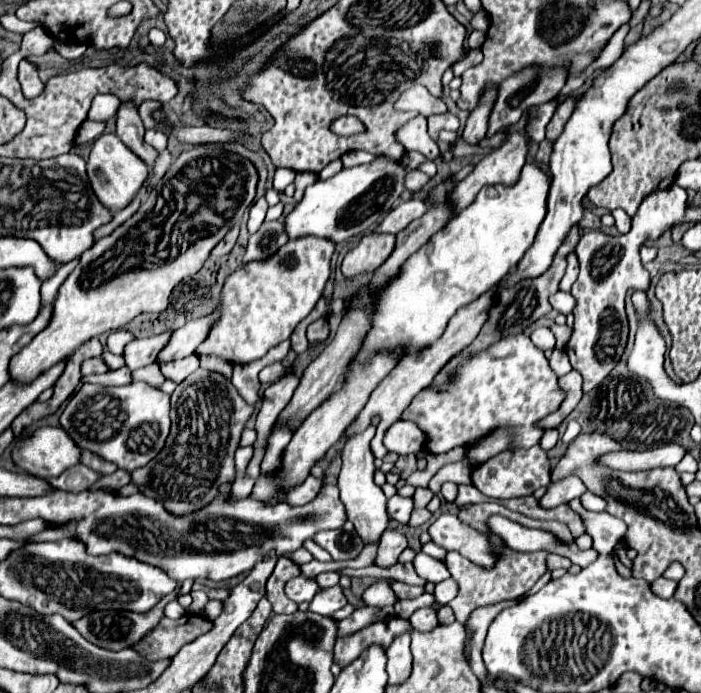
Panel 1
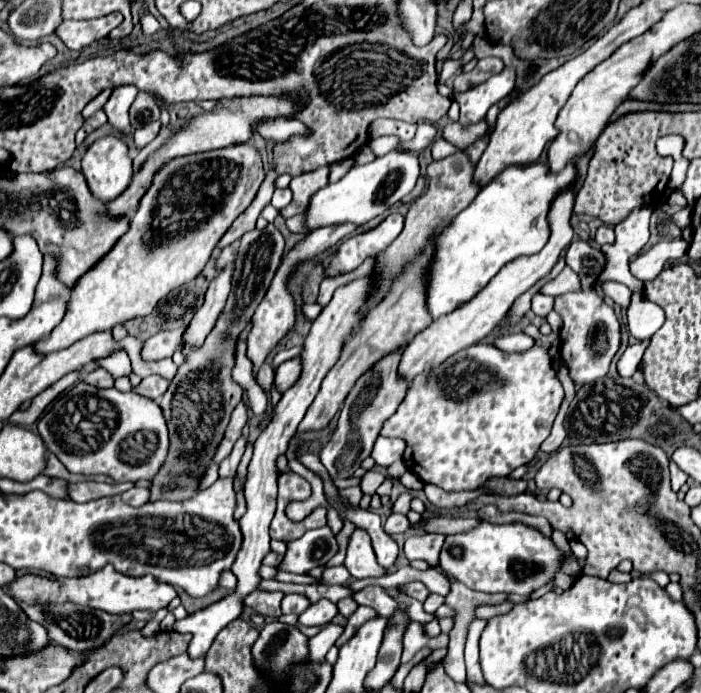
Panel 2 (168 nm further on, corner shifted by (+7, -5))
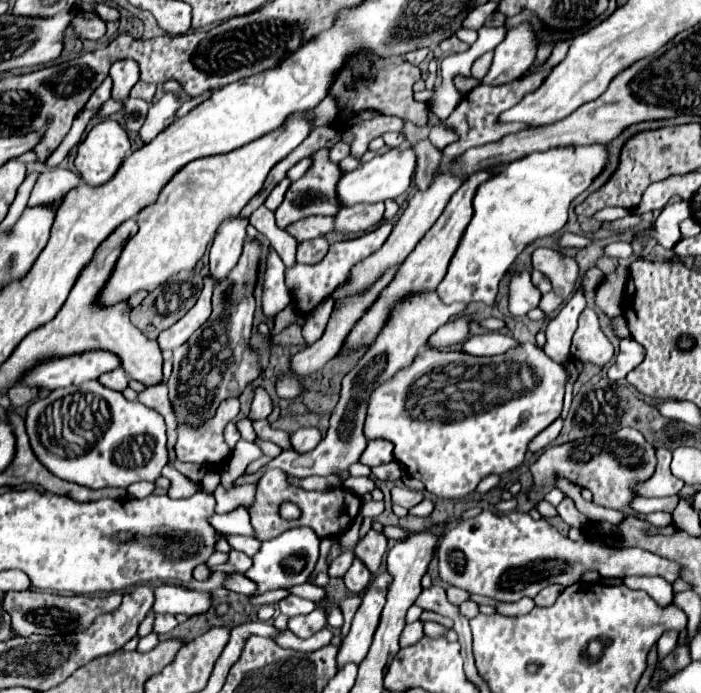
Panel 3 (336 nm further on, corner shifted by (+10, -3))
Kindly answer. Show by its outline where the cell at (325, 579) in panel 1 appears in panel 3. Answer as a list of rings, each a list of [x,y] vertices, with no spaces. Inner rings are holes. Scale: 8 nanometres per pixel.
[[[346,550],[346,552],[342,552],[332,564],[330,564],[330,570],[328,570],[328,574],[332,576],[332,578],[338,578],[338,576],[344,576],[346,574],[346,570],[352,566],[352,560],[354,560],[354,552],[352,550]]]

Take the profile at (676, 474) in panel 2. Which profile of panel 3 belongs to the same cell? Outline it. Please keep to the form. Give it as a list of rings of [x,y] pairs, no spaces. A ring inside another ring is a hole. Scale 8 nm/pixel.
[[[656,448],[656,472],[642,484],[636,484],[634,492],[644,498],[660,498],[660,496],[674,496],[684,488],[684,482],[670,472],[672,452],[668,448]]]

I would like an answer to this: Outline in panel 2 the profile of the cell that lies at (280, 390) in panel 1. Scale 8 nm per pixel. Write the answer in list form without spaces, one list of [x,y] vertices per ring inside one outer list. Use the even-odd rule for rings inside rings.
[[[293,358],[293,360],[287,360],[283,362],[277,372],[275,372],[275,388],[279,390],[279,394],[283,394],[291,384],[295,384],[297,376],[299,376],[299,360]]]

